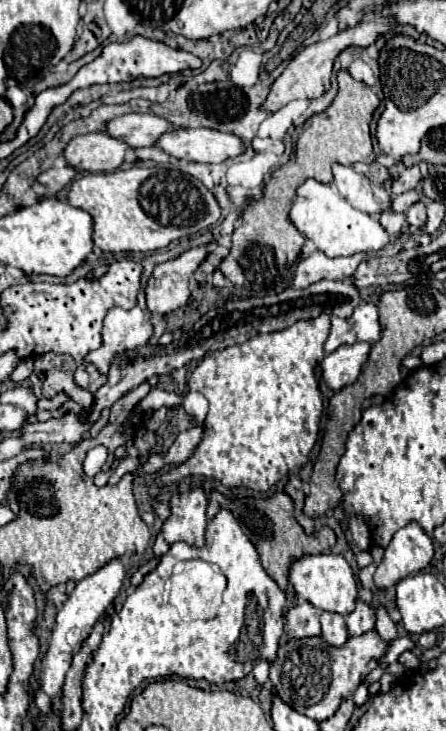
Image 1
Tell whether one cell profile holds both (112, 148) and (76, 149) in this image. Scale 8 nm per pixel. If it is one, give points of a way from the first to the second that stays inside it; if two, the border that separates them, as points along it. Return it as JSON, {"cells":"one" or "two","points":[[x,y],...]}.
{"cells":"one","points":[[94,151]]}

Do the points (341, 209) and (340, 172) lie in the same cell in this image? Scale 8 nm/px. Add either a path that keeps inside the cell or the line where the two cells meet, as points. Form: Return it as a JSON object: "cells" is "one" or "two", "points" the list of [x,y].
{"cells":"two","points":[[332,183],[340,192],[340,195],[352,207],[378,218]]}

